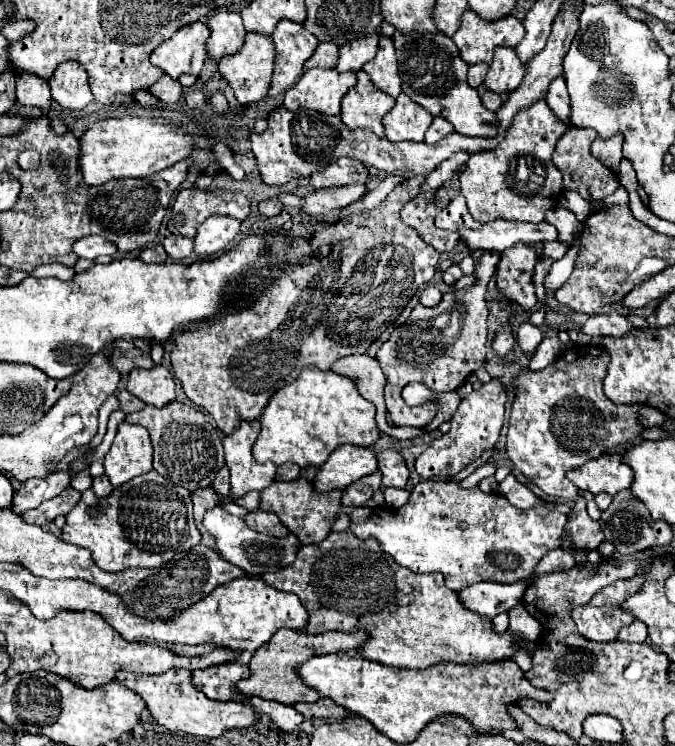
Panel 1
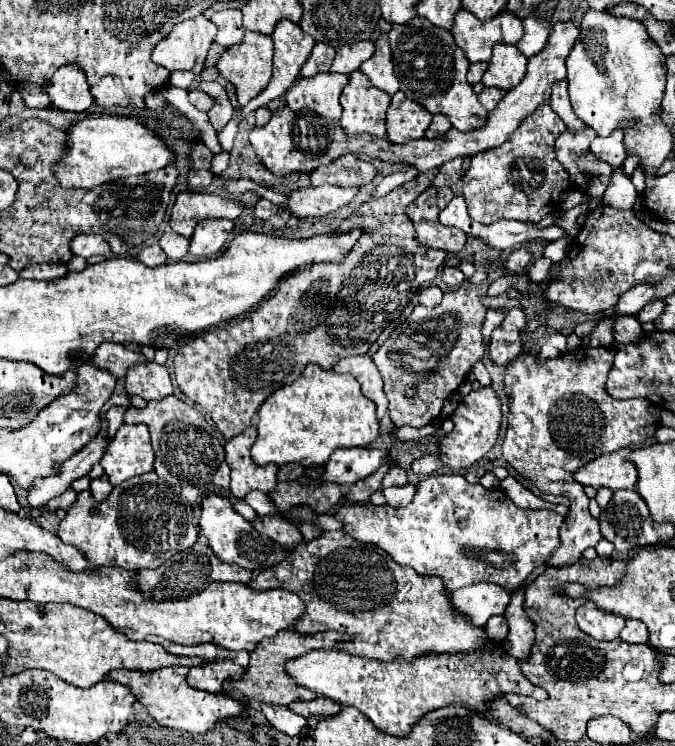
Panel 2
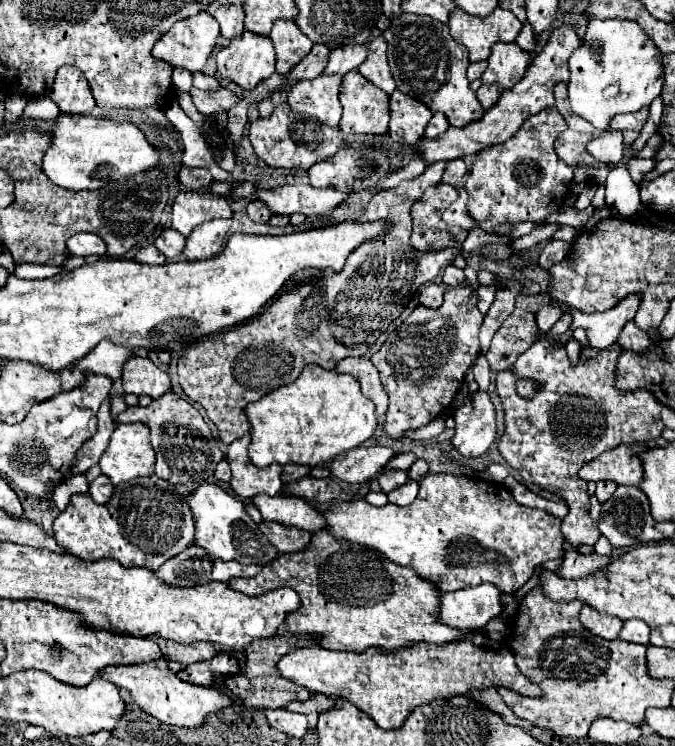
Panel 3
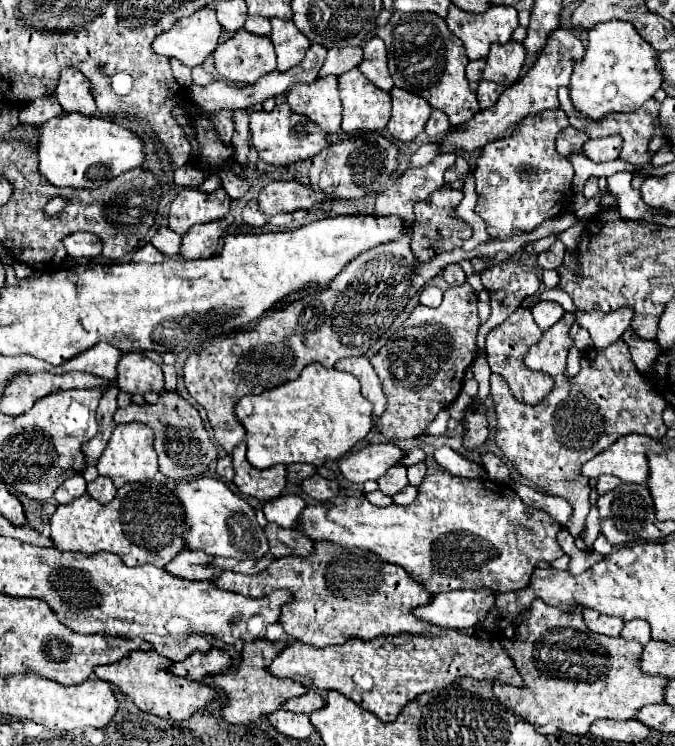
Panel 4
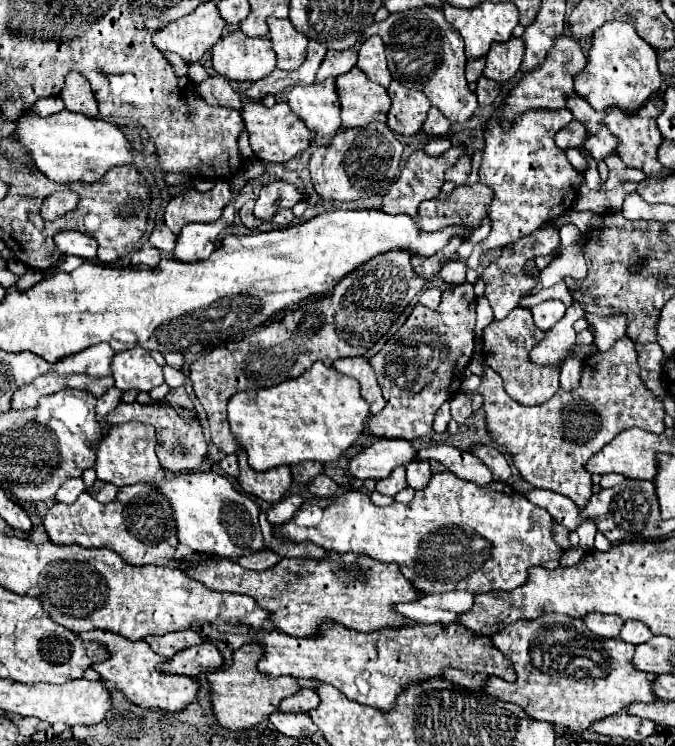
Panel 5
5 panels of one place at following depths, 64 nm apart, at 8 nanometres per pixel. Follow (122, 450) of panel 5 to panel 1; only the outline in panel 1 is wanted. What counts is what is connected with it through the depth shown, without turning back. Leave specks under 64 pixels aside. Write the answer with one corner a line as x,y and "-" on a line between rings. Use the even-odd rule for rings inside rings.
122,422
110,452
104,456
106,476
112,486
120,486
152,470
152,444
144,426

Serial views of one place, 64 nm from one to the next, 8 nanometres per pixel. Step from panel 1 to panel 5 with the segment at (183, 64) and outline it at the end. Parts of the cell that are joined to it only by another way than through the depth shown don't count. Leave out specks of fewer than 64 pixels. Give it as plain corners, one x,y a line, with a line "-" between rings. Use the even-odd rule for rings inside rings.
204,2
196,8
196,12
190,12
154,32
152,42
162,52
176,52
186,62
196,62
208,48
212,48
212,44
220,40
224,26
226,22
216,4

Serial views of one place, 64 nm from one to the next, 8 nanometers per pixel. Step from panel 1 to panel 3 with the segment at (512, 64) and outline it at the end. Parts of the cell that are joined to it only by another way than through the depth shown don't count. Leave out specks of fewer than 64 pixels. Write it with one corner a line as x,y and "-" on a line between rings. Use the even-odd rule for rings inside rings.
496,42
488,58
488,68
482,74
484,84
500,84
512,88
526,72
530,54
522,50
516,42

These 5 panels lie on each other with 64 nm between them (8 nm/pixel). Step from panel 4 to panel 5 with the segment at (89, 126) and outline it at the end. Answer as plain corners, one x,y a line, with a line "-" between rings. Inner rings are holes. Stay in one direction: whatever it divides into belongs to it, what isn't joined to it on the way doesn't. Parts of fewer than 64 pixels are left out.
62,110
50,116
24,114
16,122
16,130
12,136
32,158
34,166
58,184
76,180
94,182
100,180
100,176
104,176
108,168
132,162
130,142
118,126
102,118
88,118
70,110

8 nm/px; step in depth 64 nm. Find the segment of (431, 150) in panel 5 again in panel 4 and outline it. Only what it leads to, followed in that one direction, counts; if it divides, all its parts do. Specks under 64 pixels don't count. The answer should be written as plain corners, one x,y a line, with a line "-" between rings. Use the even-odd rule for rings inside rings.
440,142
424,144
424,146
420,146
418,152
412,156
410,166
422,166
422,164
428,164
428,162
432,162
438,154
440,154

